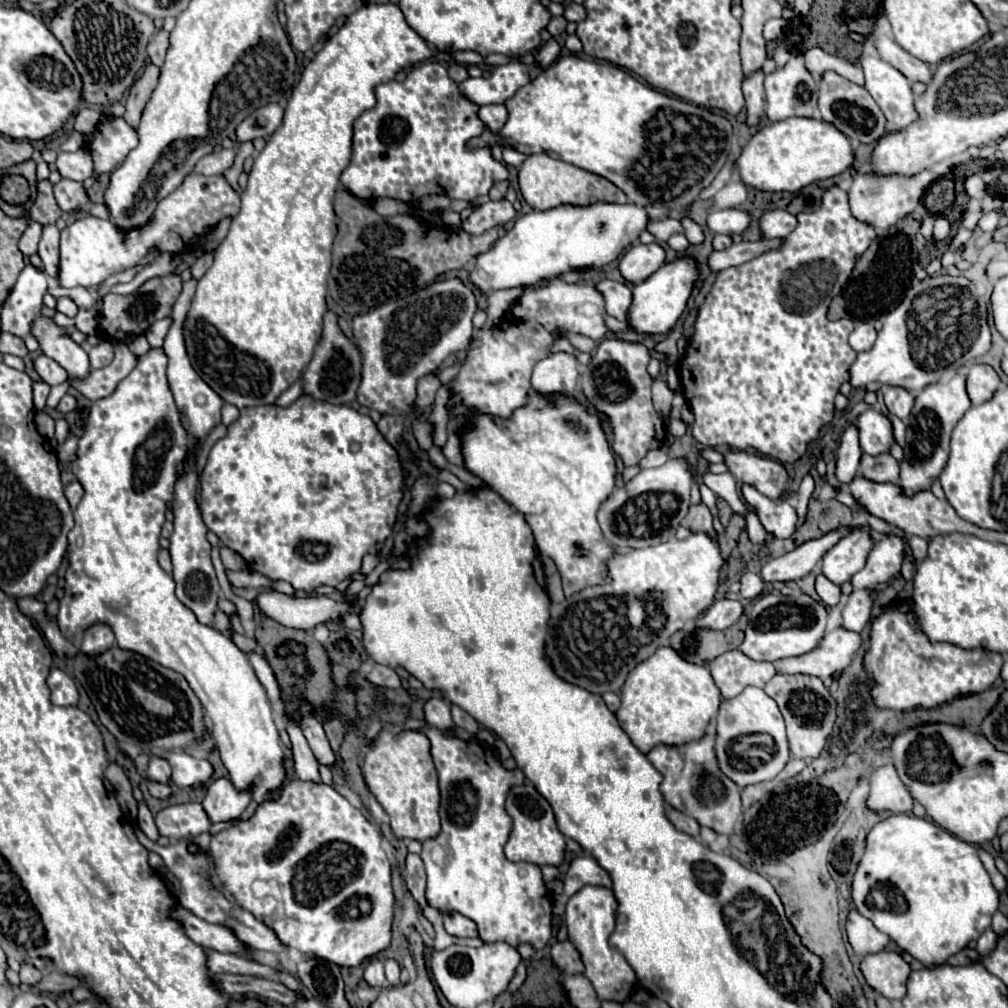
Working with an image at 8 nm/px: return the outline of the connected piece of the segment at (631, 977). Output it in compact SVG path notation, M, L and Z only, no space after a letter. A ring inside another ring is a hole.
M586 886L578 894L574 894L568 904L566 904L566 928L568 928L568 938L570 942L578 948L578 954L582 956L584 962L584 976L592 982L596 996L600 1000L614 1000L624 1004L630 996L632 990L636 988L636 974L630 968L630 964L624 960L620 952L610 948L608 938L614 930L616 924L616 898L610 888L602 886Z

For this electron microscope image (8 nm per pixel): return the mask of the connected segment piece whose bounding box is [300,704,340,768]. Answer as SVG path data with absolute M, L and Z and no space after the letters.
M302 704L302 732L316 756L316 760L322 764L322 766L328 766L328 768L334 768L336 764L340 764L340 758L334 754L334 750L330 748L330 742L322 730L322 724L312 716L312 710Z

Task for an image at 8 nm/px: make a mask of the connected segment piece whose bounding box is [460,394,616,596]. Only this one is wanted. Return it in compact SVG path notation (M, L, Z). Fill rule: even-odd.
M530 394L528 404L524 408L518 408L510 420L494 422L494 418L488 414L472 416L470 426L462 428L460 436L466 470L488 482L490 488L494 488L506 502L510 502L516 510L520 510L526 516L526 522L534 532L540 554L550 556L556 562L562 574L564 594L570 596L572 592L578 592L588 584L600 584L606 580L604 564L612 556L612 548L602 540L602 532L596 522L596 512L600 504L608 498L608 494L614 490L616 460L610 452L598 414L588 412L584 404L566 396L556 398L554 402L558 406L550 408L542 396ZM574 542L580 542L584 548L588 548L590 556L578 558L574 554Z

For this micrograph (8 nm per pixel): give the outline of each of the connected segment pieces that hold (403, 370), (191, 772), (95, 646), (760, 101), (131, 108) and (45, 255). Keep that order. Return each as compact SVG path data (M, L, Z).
M450 278L416 290L406 300L392 300L356 316L352 320L354 336L360 336L358 344L364 358L358 402L380 414L408 416L414 410L418 380L432 374L446 356L468 346L476 310L472 288L458 278Z
M162 752L162 756L172 768L172 782L178 788L204 788L212 778L214 768L208 760L194 758L186 752Z
M92 624L82 634L80 650L88 656L94 656L94 654L100 654L100 652L108 650L110 646L114 646L114 642L116 642L114 632L110 632L110 628L106 628L106 624Z
M756 72L748 80L742 82L744 98L746 98L746 124L758 126L764 118L764 72Z
M148 64L142 78L136 80L136 84L130 88L128 100L126 100L126 112L124 112L124 120L136 130L144 112L144 106L148 104L156 84L158 84L158 76L160 76L160 68L154 64Z
M52 224L44 226L40 244L38 244L38 256L42 260L42 270L46 276L58 280L58 236L60 230Z

